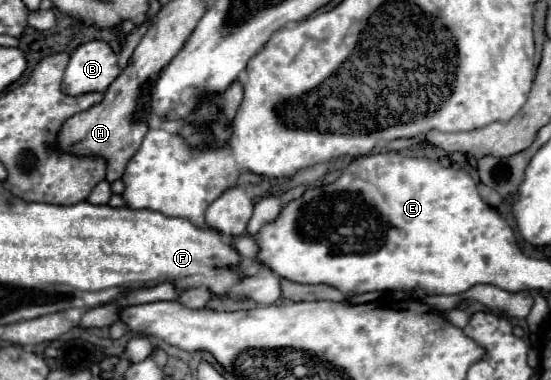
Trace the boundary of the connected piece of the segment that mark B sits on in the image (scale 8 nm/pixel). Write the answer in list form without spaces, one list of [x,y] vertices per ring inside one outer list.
[[[89,41],[71,55],[63,77],[63,91],[73,97],[107,91],[107,85],[111,85],[119,73],[121,69],[113,49],[105,41]]]

